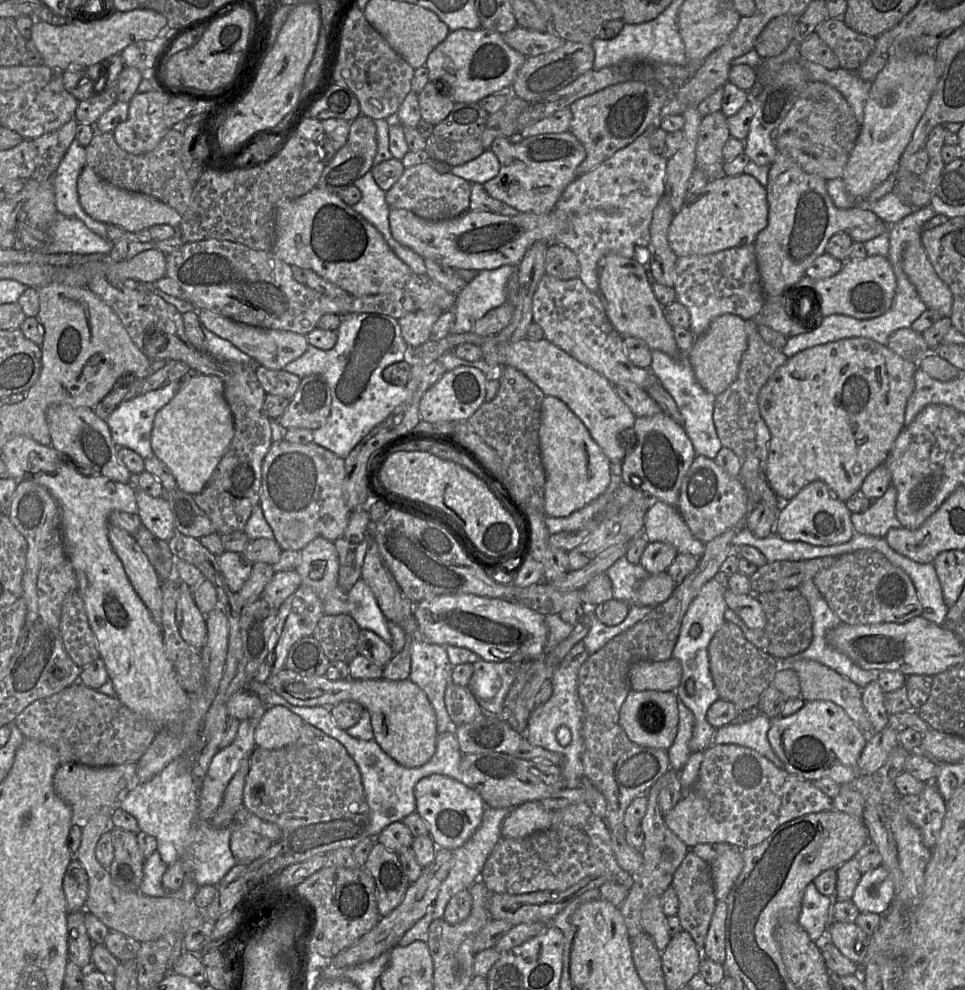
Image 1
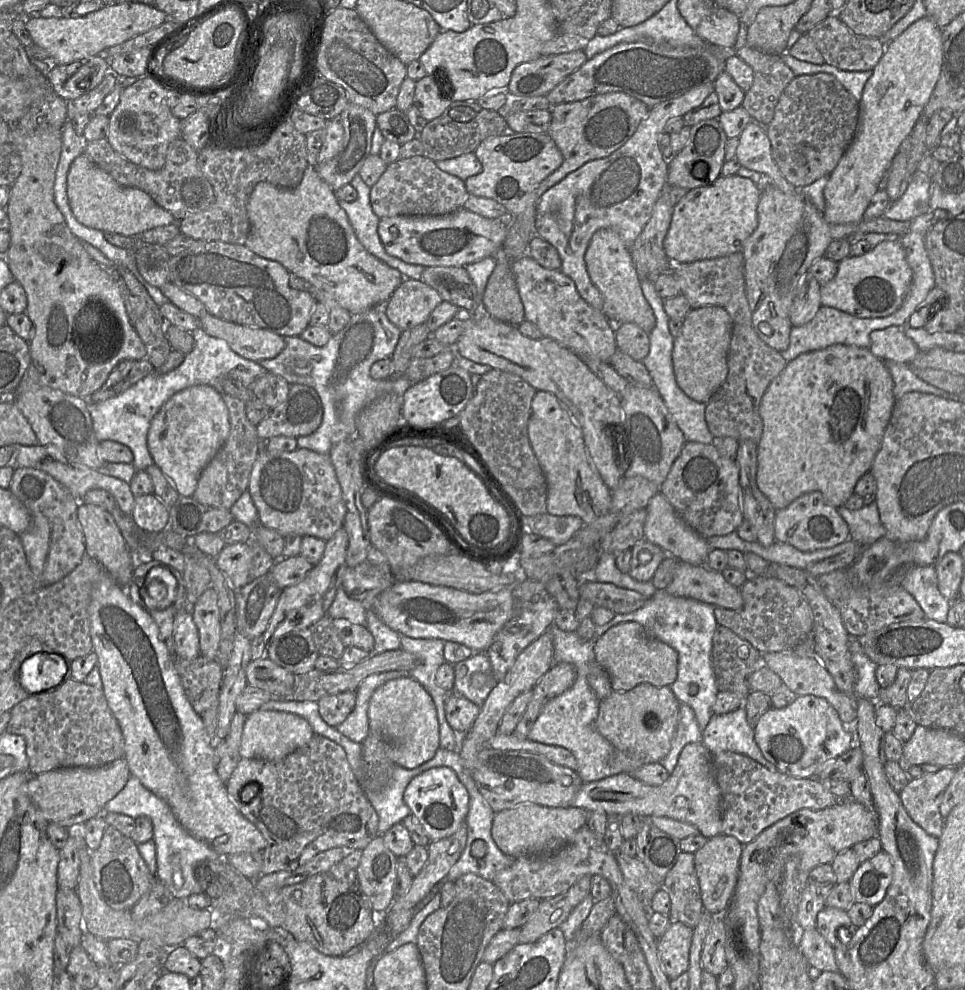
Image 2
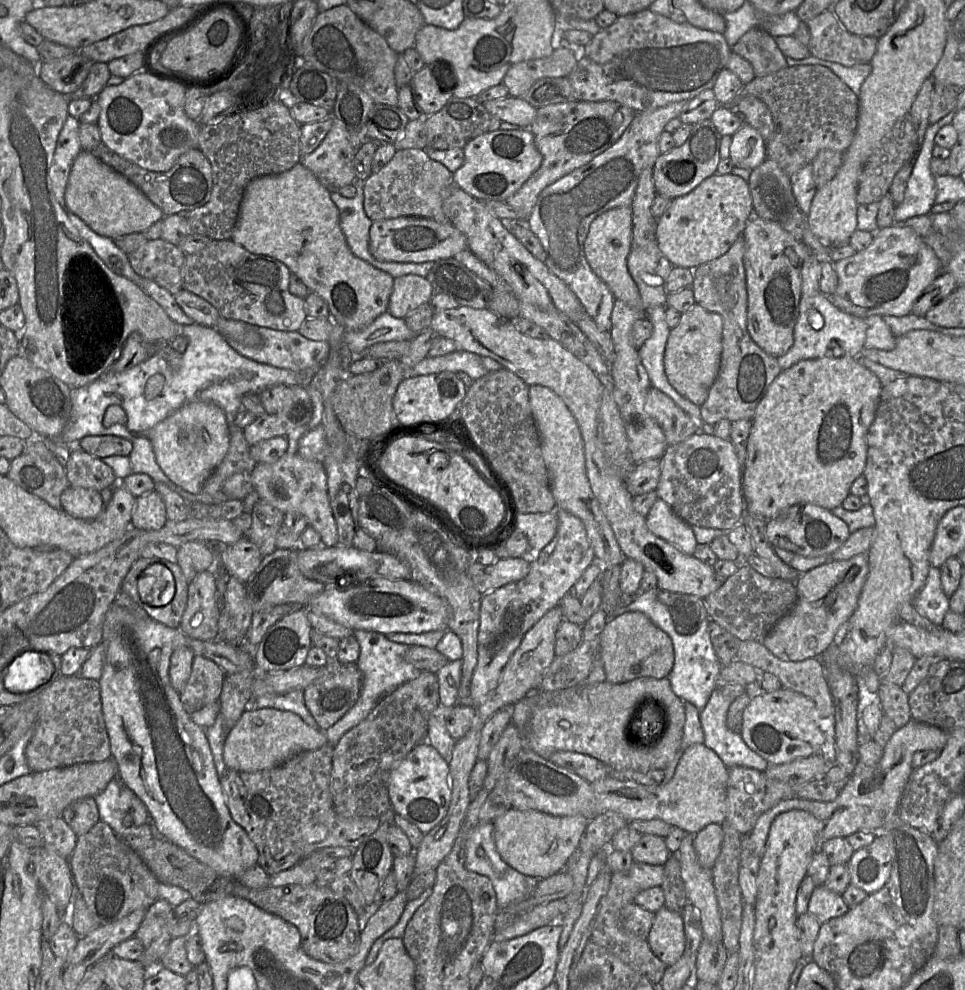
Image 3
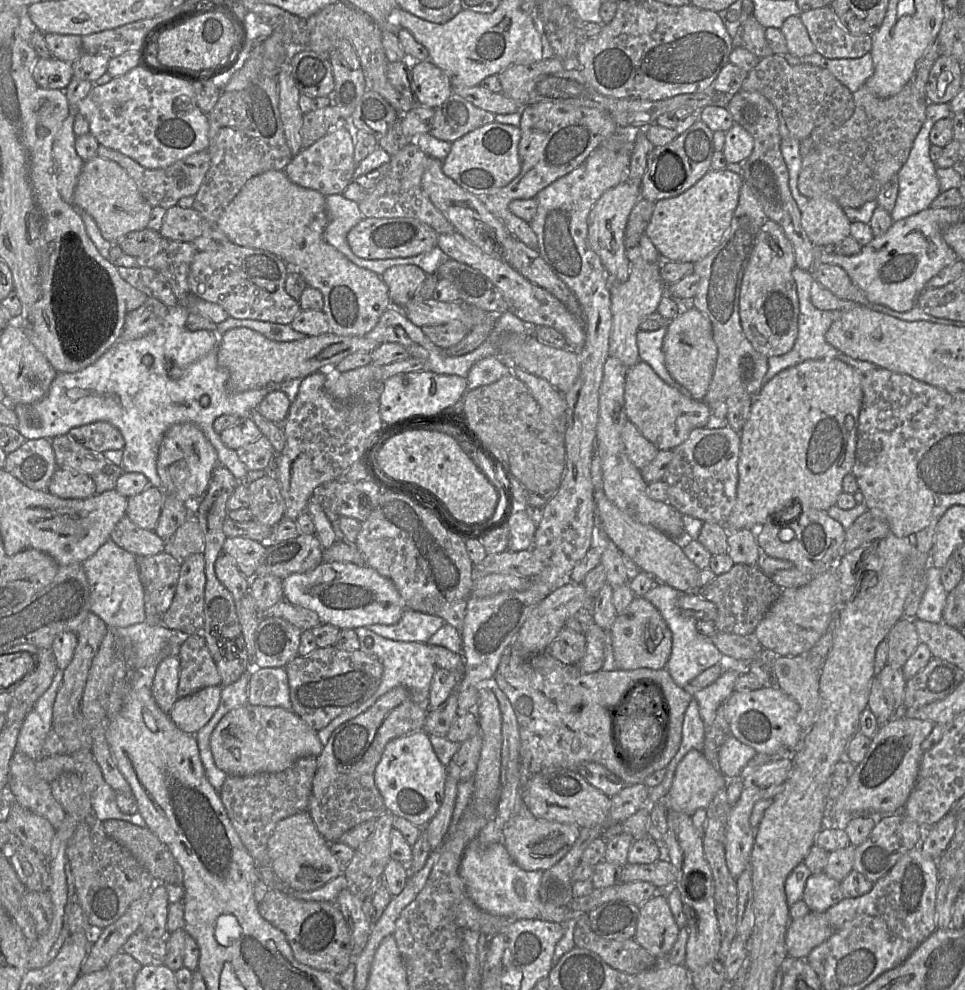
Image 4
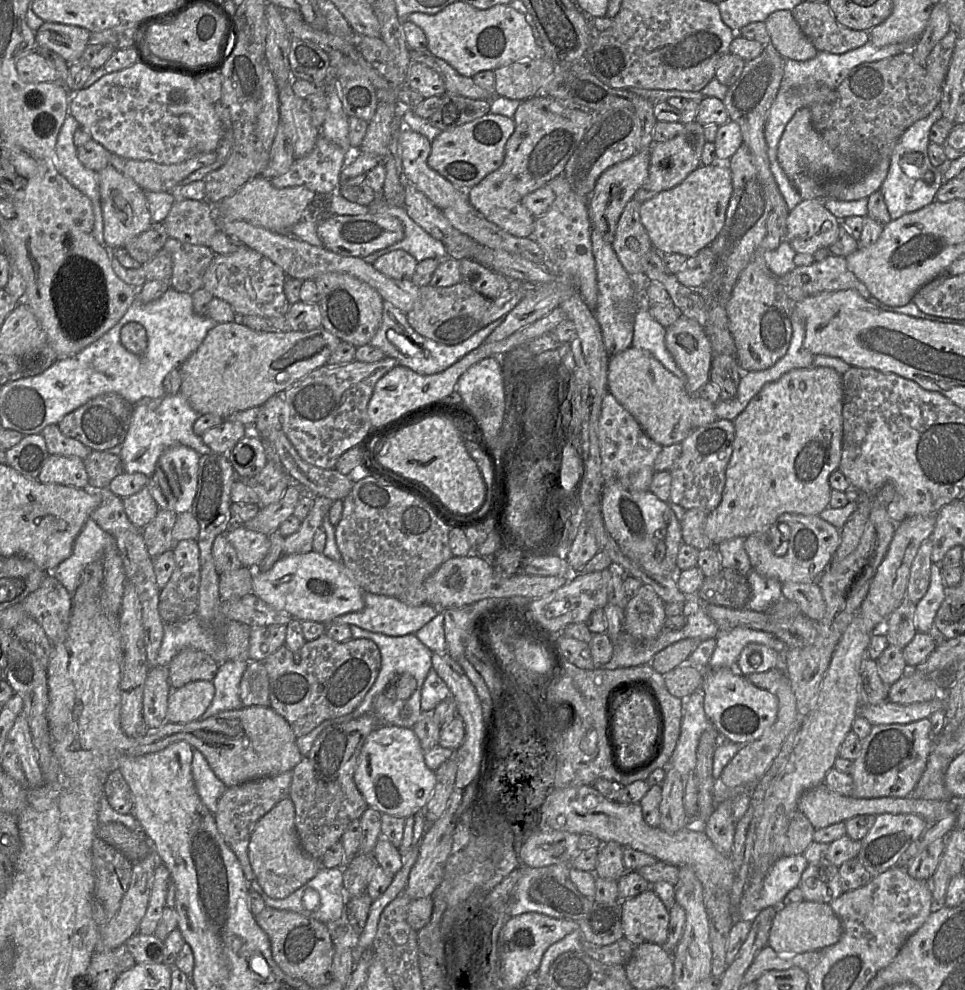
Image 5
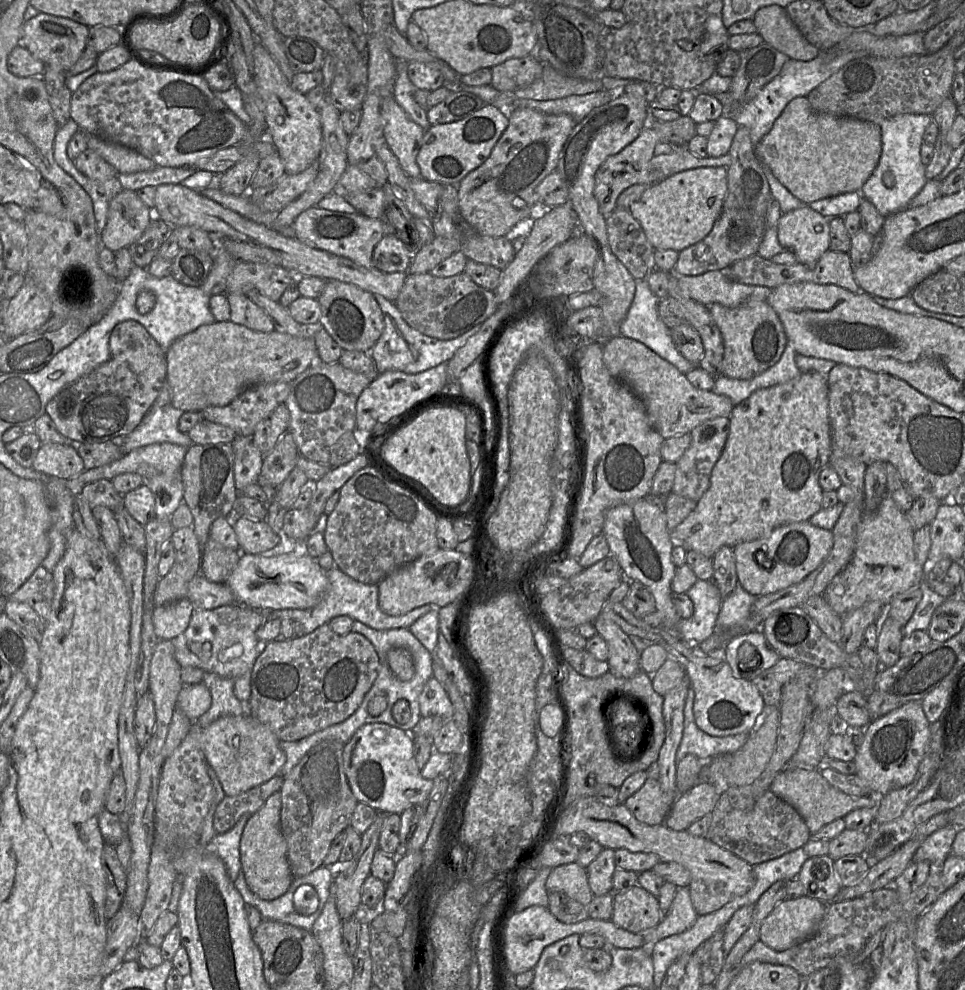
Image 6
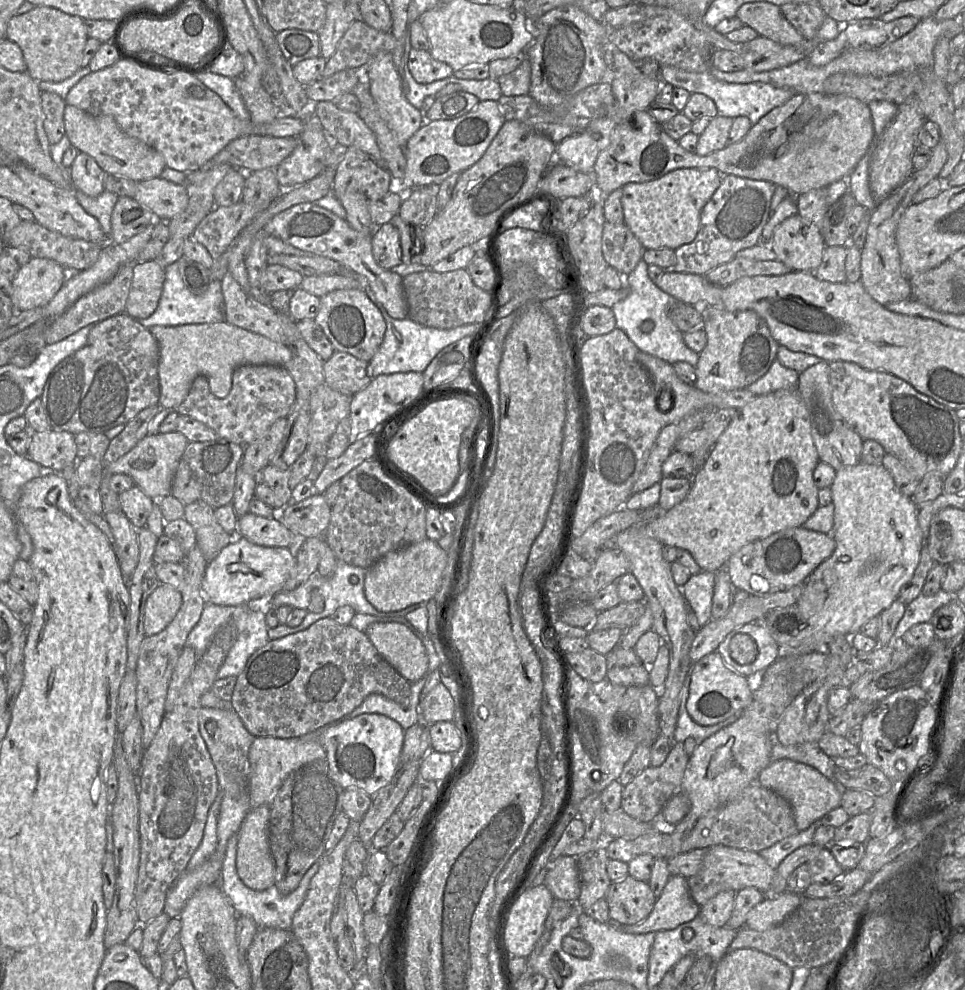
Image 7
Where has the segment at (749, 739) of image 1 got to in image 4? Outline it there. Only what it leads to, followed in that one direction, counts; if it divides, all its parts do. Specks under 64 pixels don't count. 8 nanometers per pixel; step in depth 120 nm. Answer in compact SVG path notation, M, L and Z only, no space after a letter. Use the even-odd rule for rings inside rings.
M726 670L716 681L693 693L693 697L699 704L705 732L713 723L718 708L734 691L738 676L739 673L736 670ZM733 735L721 745L719 750L720 771L726 778L738 777L757 754L754 748L742 743Z

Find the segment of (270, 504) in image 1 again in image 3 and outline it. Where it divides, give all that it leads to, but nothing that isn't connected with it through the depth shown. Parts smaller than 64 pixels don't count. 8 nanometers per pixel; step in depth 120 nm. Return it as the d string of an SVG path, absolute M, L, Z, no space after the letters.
M285 453L274 463L256 464L251 471L251 480L260 499L282 513L298 512L306 517L308 525L320 534L322 545L334 547L338 544L337 526L327 491L327 473L322 462Z

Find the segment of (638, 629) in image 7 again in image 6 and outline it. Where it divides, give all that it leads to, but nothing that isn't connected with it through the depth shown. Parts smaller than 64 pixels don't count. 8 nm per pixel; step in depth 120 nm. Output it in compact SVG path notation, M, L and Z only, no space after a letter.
M597 617L593 622L595 628L609 649L609 671L617 677L631 678L640 670L640 654L631 637L615 622L603 617Z

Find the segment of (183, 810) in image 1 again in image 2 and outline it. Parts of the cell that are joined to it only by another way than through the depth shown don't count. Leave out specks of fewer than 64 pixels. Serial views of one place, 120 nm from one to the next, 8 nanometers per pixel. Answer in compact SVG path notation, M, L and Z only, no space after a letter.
M131 776L125 787L104 807L104 813L125 814L133 819L149 817L153 825L153 840L156 846L156 878L171 893L172 898L187 899L190 895L202 892L195 869L204 861L217 861L222 857L206 842L190 834L176 819L170 806L160 797L148 790L140 780Z

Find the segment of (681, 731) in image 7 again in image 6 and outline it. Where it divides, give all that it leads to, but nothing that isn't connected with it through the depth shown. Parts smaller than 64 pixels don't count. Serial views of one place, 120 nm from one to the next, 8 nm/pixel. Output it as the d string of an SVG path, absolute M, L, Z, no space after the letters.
M690 687L684 706L684 728L676 754L677 763L688 754L693 754L703 761L718 755L733 754L747 742L750 733L722 737L710 735L700 729L695 722L693 713L694 699L695 693Z

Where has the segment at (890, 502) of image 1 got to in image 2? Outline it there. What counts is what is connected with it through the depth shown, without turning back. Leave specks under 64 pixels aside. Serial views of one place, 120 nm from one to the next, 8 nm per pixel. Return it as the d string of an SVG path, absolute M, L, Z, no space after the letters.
M875 501L858 510L849 510L844 506L839 506L837 511L849 527L849 538L861 546L871 545L886 534Z

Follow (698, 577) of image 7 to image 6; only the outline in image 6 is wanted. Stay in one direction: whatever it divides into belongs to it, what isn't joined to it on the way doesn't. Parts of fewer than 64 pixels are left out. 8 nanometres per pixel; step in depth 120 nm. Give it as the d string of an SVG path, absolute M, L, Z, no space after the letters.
M698 579L686 594L693 602L694 613L690 618L680 619L677 624L677 631L684 641L693 646L698 646L700 642L706 640L715 632L723 598L713 580Z

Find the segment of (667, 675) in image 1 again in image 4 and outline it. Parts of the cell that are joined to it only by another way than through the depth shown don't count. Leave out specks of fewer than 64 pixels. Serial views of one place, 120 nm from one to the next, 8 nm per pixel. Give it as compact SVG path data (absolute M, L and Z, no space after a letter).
M635 596L627 608L615 618L609 630L616 664L619 670L634 670L638 668L666 668L672 652L672 632L658 609L645 597Z

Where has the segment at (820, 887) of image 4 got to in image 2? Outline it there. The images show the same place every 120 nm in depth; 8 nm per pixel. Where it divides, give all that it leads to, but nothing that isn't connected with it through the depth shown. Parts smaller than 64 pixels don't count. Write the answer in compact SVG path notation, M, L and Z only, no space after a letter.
M825 906L817 914L816 929L832 946L847 943L855 933L855 926L848 913L839 908Z

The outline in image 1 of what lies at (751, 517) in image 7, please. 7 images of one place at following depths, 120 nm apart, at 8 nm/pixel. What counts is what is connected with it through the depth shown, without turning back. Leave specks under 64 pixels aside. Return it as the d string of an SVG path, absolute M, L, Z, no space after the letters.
M864 337L845 338L813 346L789 357L784 364L779 366L760 389L757 403L770 432L765 477L768 485L781 501L781 505L793 498L805 485L815 480L826 483L835 497L841 501L845 502L857 494L866 476L885 462L895 439L905 427L906 405L914 391L914 376L917 369L917 364L902 358L890 350L887 345Z

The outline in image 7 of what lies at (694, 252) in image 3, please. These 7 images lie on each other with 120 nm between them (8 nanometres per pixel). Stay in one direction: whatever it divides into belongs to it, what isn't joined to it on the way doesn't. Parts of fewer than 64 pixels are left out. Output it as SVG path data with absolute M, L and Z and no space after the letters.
M715 168L675 169L655 180L627 183L621 204L626 224L645 249L677 249L691 243L701 225L701 212L721 184L723 175Z

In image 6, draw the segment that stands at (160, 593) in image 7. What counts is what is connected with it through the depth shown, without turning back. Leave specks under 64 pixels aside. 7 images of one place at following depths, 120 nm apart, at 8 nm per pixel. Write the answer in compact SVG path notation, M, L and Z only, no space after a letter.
M187 598L166 605L155 606L152 617L157 637L160 640L171 640L184 634L189 626L195 606Z

